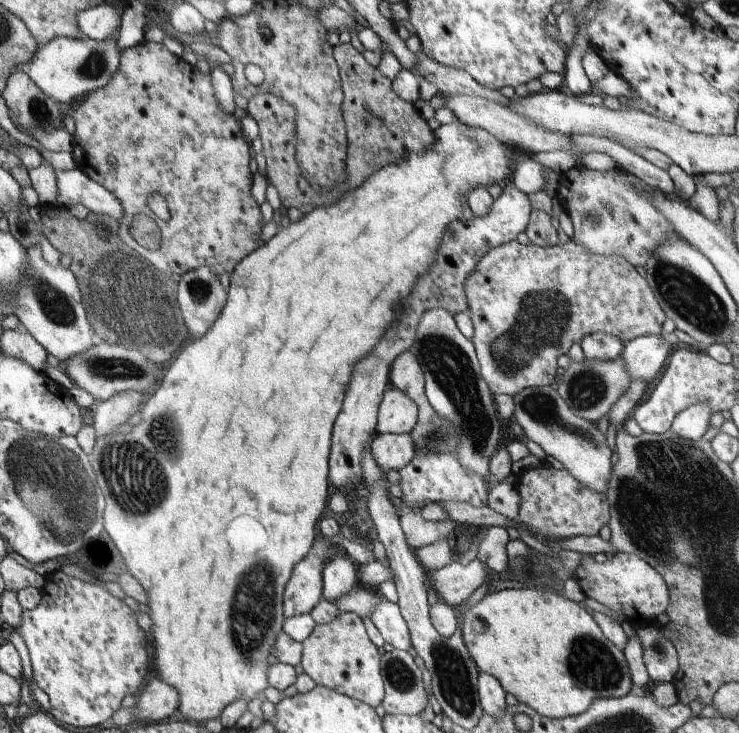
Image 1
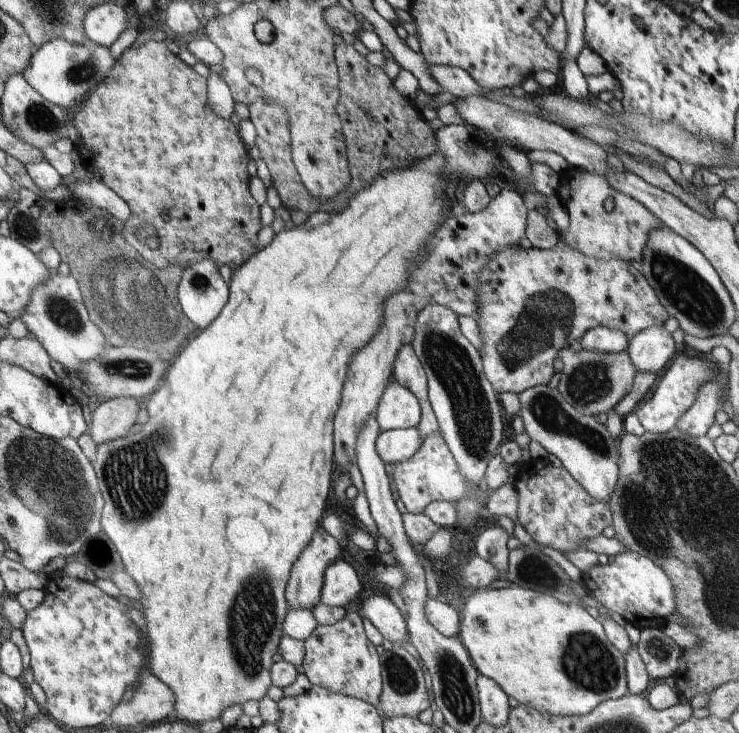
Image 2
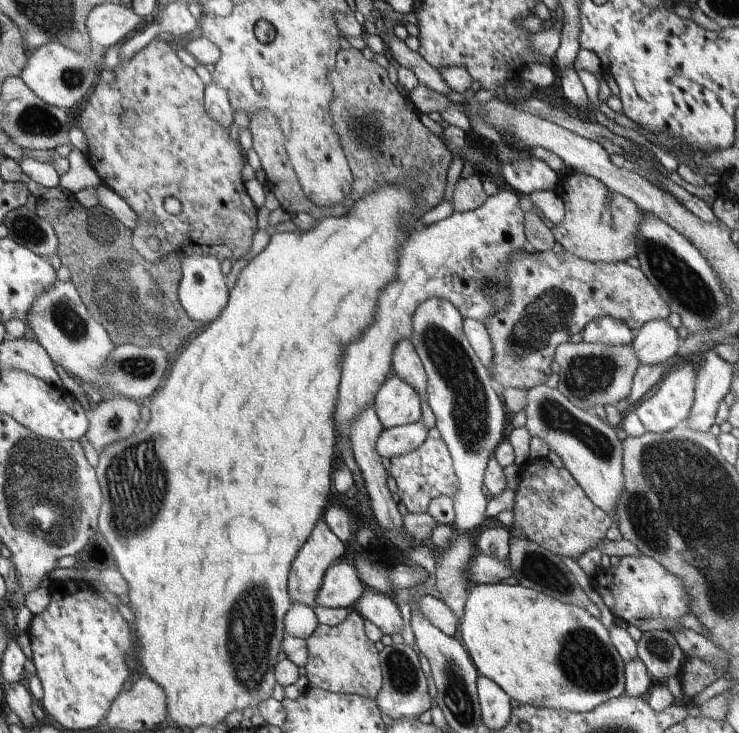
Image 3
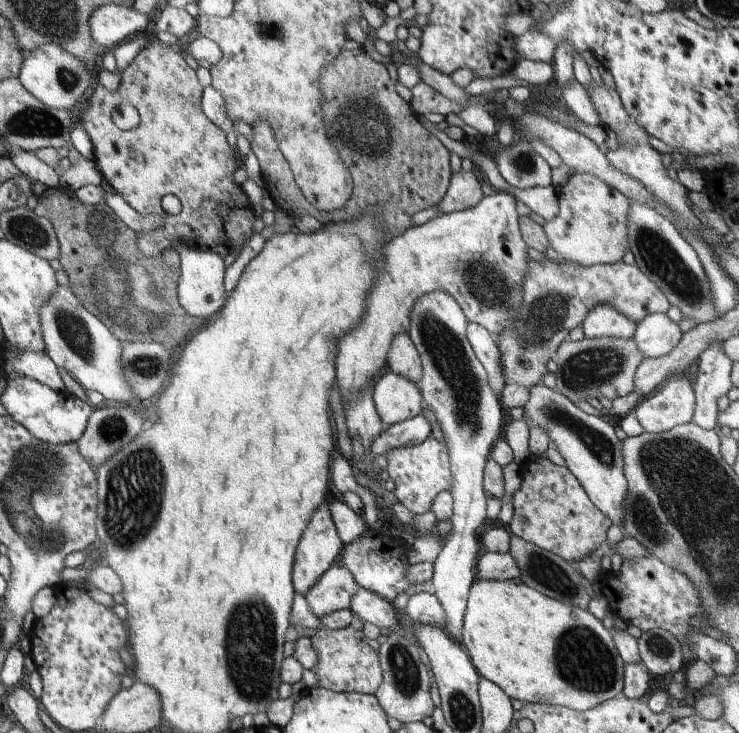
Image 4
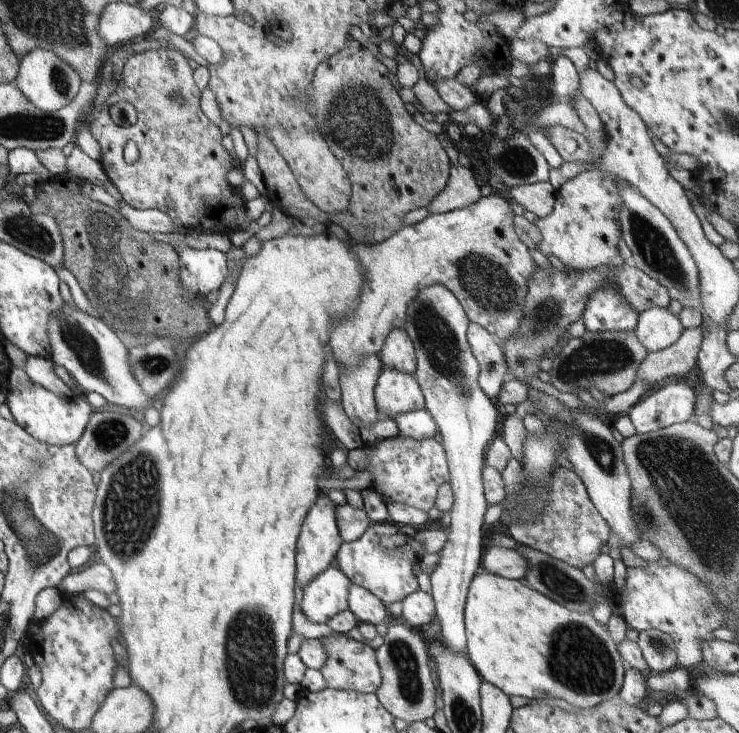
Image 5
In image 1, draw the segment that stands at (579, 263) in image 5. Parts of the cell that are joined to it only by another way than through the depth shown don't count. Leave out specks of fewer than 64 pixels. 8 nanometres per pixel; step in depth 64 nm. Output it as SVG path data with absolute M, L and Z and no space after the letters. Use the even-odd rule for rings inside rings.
M579 164L567 170L567 188L561 196L561 208L573 222L573 236L569 240L599 256L625 258L633 266L645 266L649 254L659 244L677 236L661 212L655 208L637 208L637 192L623 180L617 180L617 174L587 170ZM587 214L595 214L597 220L591 228L583 228Z

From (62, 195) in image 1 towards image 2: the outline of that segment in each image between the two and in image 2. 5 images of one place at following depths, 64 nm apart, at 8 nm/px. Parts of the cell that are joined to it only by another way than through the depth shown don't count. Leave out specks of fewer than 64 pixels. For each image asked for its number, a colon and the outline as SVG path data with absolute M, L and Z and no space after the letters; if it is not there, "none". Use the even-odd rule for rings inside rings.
2: M77 182L73 186L69 186L69 190L73 192L73 198L77 202L81 200L89 200L93 206L99 206L99 210L109 212L111 216L115 216L117 220L129 224L133 220L129 206L123 202L121 196L117 196L113 190L109 190L103 182Z

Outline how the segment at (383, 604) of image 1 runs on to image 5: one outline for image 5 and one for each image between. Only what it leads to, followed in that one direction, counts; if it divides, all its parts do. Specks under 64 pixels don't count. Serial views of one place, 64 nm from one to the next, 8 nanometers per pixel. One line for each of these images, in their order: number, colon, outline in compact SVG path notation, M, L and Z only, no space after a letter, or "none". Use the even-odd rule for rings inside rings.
2: M375 594L359 600L359 616L371 620L383 638L407 646L407 622L387 596Z
3: M363 590L351 610L357 612L363 622L365 620L371 622L383 636L393 638L393 634L401 634L403 622L401 622L399 606L389 596Z
4: M361 588L353 592L349 600L349 612L357 616L361 624L373 624L375 628L391 628L399 618L399 614L393 612L391 604Z
5: M347 584L347 594L345 594L345 602L347 602L347 610L355 616L355 620L359 624L381 624L381 622L389 622L385 606L373 596L369 594L365 588L357 586L357 584Z

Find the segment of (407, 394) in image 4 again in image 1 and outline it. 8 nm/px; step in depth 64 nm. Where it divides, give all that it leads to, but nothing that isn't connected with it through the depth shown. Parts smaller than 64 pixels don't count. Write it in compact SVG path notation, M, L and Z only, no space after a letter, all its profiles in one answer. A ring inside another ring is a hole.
M387 388L377 410L375 434L409 434L419 418L417 404L401 390Z

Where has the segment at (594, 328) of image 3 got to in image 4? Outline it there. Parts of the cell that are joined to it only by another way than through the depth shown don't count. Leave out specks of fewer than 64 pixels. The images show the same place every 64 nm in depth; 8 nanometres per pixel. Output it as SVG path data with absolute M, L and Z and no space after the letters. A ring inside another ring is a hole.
M597 302L593 308L587 310L583 318L583 334L587 338L595 338L595 336L633 338L635 326L637 326L635 320L627 318L607 302Z

